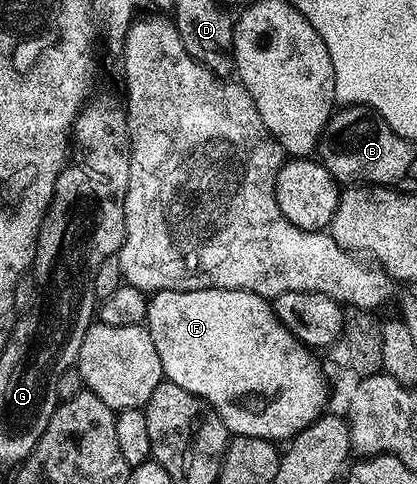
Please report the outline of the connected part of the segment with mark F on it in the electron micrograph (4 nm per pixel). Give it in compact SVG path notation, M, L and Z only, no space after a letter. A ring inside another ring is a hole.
M161 289L147 302L145 327L151 332L157 355L161 355L164 378L207 402L225 423L228 434L286 442L309 428L327 409L327 381L315 358L318 356L281 324L266 297L240 289L198 289L184 293Z

